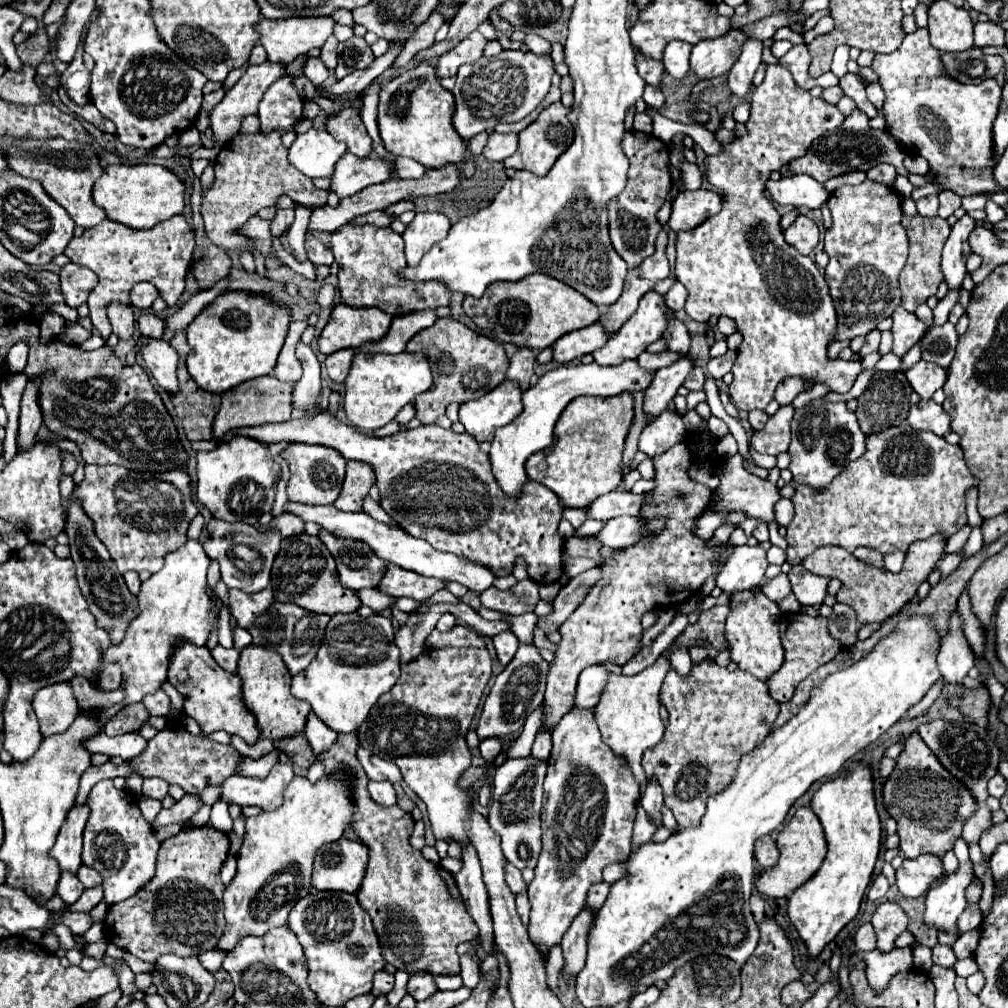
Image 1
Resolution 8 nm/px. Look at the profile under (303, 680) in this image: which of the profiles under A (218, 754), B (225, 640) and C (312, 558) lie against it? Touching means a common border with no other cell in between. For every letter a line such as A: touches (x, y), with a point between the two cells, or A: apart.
A: apart
B: apart
C: touches (344, 613)

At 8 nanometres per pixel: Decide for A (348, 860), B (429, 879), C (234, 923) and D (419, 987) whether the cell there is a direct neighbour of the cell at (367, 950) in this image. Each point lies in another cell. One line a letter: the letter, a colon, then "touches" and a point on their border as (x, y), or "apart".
A: touches (335, 891)
B: touches (372, 927)
C: touches (294, 906)
D: apart

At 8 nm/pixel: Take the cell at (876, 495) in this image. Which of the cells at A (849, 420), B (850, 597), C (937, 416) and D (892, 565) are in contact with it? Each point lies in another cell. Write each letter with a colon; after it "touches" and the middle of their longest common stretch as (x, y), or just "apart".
A: touches (835, 475)
B: touches (827, 545)
C: touches (924, 430)
D: touches (895, 551)

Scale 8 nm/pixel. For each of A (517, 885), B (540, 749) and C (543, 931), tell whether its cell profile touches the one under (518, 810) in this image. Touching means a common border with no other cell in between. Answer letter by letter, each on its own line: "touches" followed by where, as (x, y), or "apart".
A: touches (514, 865)
B: touches (537, 759)
C: touches (540, 816)

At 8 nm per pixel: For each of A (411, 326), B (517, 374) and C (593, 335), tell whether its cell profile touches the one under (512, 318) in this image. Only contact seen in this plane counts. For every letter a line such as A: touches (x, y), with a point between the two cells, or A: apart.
A: apart
B: touches (528, 347)
C: touches (572, 331)

